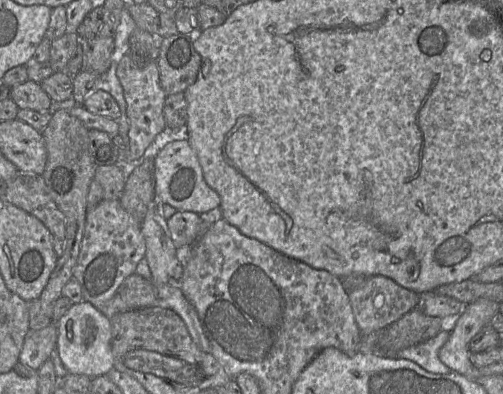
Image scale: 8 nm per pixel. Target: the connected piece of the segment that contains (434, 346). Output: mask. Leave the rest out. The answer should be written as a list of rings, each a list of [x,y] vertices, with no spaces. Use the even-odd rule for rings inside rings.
[[[447,325],[433,338],[423,343],[402,349],[398,352],[396,358],[411,360],[431,373],[448,374],[451,370],[439,359],[439,351],[448,341],[449,336],[450,332]]]

